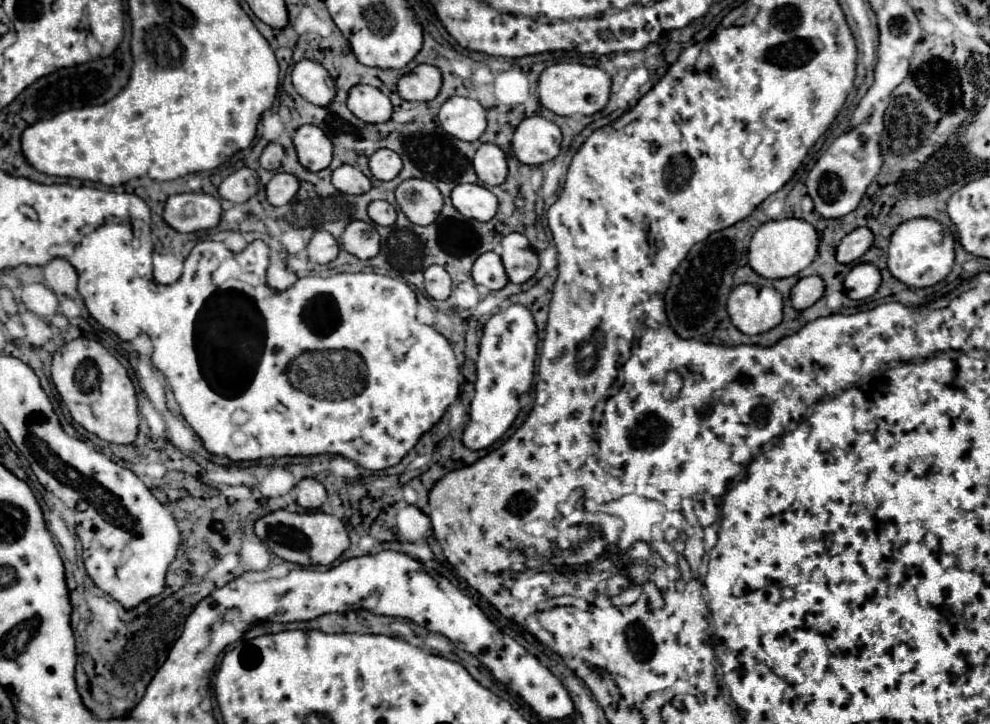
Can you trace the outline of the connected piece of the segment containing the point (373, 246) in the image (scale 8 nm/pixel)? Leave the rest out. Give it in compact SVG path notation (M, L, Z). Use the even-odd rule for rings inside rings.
M353 220L345 228L345 232L341 236L341 244L349 254L353 254L361 260L369 260L369 258L377 256L377 252L379 252L379 234L373 224Z

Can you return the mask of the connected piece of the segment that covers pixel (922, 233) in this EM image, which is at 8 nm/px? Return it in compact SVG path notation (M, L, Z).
M915 218L897 226L887 250L887 268L899 282L911 288L927 288L941 282L953 268L953 236L931 218Z

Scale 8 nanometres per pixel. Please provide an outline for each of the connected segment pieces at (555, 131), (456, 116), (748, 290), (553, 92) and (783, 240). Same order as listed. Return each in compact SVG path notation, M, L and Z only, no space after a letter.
M531 116L515 128L511 148L521 164L537 166L547 160L553 160L559 154L559 144L559 126L543 116Z
M453 96L439 108L439 124L443 130L447 130L451 136L475 142L487 128L485 108L471 98L465 96Z
M739 284L727 300L731 324L743 334L755 336L775 328L783 318L783 298L771 286Z
M561 62L545 68L537 82L537 96L543 108L559 114L559 116L573 116L573 114L595 114L599 112L609 100L611 76L597 66L585 66L582 63Z
M799 218L771 220L757 228L749 244L749 266L767 280L789 278L813 262L817 254L817 232L815 228Z

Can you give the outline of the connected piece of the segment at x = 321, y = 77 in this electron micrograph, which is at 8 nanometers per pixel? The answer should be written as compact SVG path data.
M299 60L291 72L291 82L299 96L317 106L327 106L335 96L335 82L329 72L313 60Z

